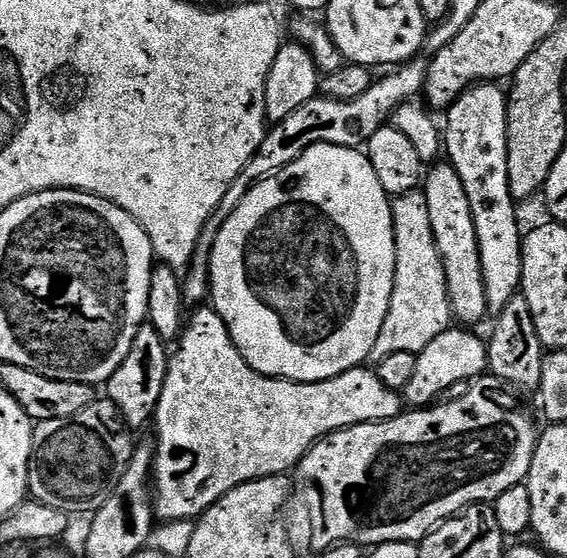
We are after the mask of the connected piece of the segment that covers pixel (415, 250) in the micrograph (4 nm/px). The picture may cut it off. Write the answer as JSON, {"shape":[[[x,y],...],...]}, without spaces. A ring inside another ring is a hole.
{"shape":[[[410,195],[392,199],[393,230],[395,231],[395,281],[385,326],[373,346],[370,359],[378,362],[389,354],[419,353],[445,329],[452,327],[451,302],[447,297],[447,278],[439,251],[429,226],[429,210],[422,198],[411,204]]]}

